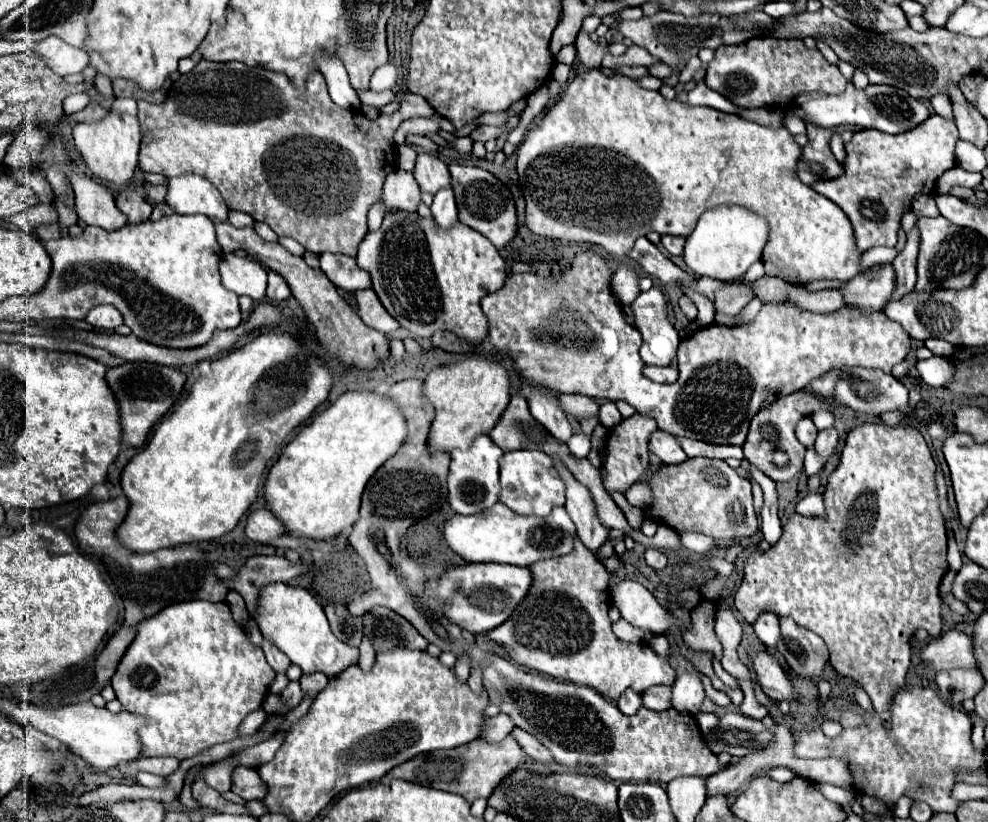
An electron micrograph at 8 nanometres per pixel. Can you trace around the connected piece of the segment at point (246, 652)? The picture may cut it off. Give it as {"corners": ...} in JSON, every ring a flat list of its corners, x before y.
{"corners":[[186,601,170,605,136,625,136,639,112,677,112,689,126,711,146,719,138,731,142,757,176,757,184,761,212,745,236,739,244,717,262,707,274,677,276,671,268,667,262,649,250,643,242,625,232,619,226,603]]}

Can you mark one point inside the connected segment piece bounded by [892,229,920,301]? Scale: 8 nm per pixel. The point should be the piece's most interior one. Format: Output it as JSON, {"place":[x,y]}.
{"place":[905,263]}

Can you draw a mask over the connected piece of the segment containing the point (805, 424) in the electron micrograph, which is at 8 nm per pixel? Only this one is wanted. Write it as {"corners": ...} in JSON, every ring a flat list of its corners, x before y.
{"corners":[[804,417,804,419,798,421,798,425,796,425,796,437,800,439,802,445,810,447,816,441,816,435,818,435,818,429,814,427,814,423,812,423,810,417]]}

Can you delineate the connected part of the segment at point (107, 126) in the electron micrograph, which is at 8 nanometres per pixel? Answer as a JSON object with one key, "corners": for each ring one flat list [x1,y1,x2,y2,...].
{"corners":[[108,111,108,115,100,121,78,123,72,135,74,135,78,153,82,155,86,167,94,173,94,177,114,183,114,185,122,185,134,175,134,169,138,163,138,149,142,141,138,117]]}

